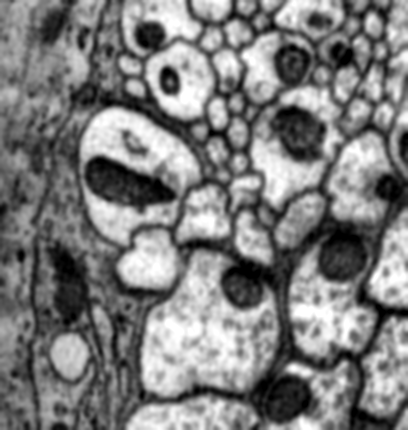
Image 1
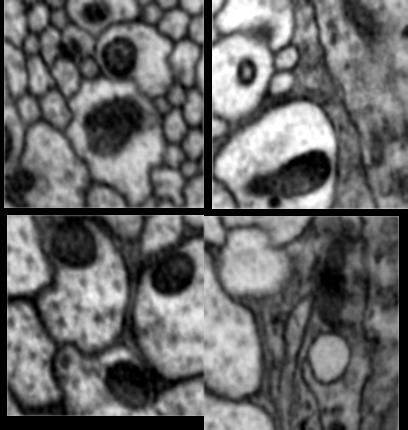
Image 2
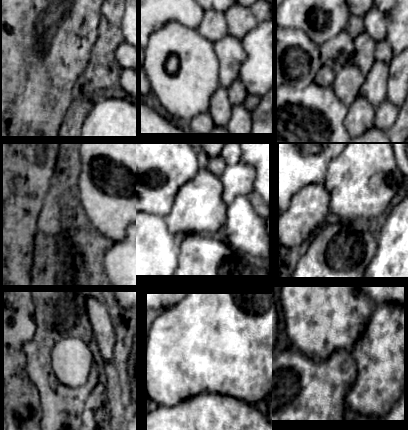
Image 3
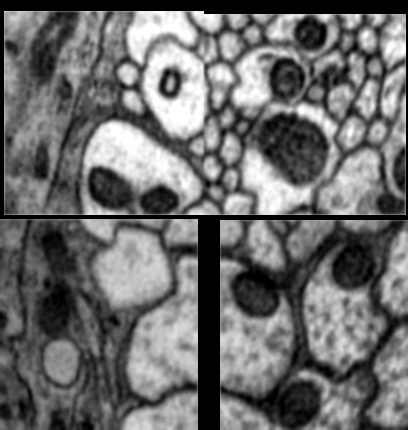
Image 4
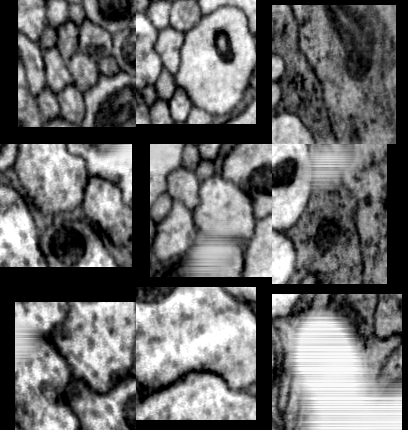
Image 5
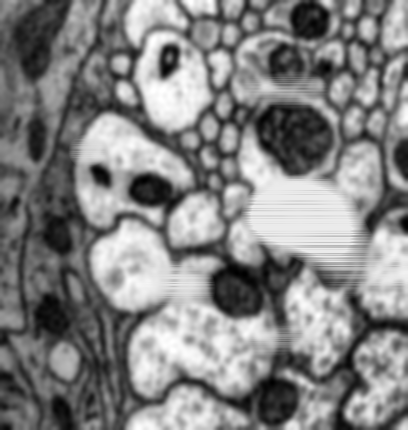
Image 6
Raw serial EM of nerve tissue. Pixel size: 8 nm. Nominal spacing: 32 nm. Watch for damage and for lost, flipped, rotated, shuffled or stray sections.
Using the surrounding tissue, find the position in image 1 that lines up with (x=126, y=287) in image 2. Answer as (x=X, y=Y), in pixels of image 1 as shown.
(x=288, y=301)

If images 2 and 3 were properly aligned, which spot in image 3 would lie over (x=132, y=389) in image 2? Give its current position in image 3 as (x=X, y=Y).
(x=278, y=393)

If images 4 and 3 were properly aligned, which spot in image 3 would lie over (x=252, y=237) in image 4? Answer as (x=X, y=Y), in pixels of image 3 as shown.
(x=233, y=221)

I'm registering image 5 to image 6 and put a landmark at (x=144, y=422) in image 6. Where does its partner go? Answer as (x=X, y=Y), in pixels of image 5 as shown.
(x=247, y=411)

